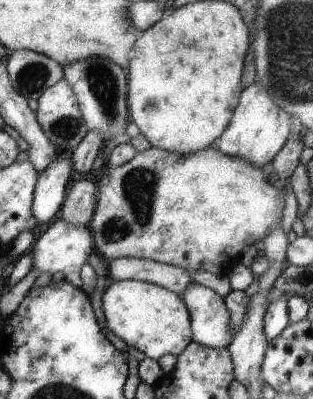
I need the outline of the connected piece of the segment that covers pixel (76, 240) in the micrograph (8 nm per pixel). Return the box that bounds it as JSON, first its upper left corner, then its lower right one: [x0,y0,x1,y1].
[30,219,94,285]

